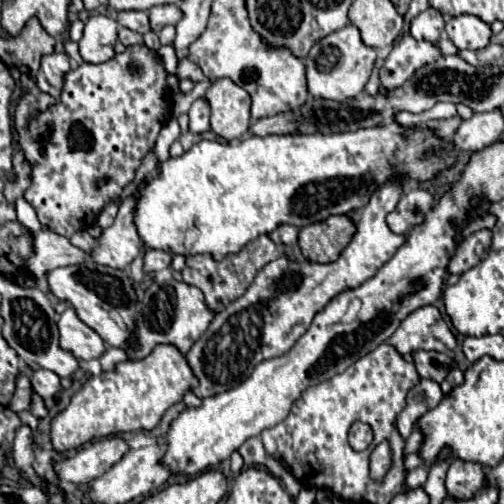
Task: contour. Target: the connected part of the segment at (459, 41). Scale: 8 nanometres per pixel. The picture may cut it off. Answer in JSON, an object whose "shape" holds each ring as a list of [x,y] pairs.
{"shape":[[[472,14],[454,16],[446,22],[446,34],[452,40],[452,44],[460,50],[480,50],[490,44],[492,30],[490,24],[482,22],[480,18]]]}

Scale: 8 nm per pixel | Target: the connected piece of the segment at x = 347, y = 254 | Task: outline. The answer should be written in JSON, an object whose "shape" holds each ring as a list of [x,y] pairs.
{"shape":[[[392,182],[384,184],[372,194],[370,202],[362,208],[360,220],[356,222],[358,230],[352,242],[344,248],[336,262],[320,264],[306,258],[292,260],[288,256],[280,256],[260,268],[244,296],[218,312],[208,330],[186,354],[186,360],[200,382],[196,388],[192,388],[192,392],[198,398],[208,398],[236,388],[252,374],[256,364],[288,352],[294,342],[308,330],[314,314],[320,312],[330,298],[372,278],[376,270],[388,262],[404,244],[404,236],[394,234],[386,226],[386,214],[396,208],[402,188],[402,184]]]}

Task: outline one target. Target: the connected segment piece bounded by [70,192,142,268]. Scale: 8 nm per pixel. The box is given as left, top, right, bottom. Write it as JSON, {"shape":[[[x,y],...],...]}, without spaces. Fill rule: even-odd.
{"shape":[[[136,192],[122,200],[116,222],[106,228],[98,240],[94,240],[86,230],[80,230],[72,234],[70,242],[90,252],[98,264],[110,268],[126,268],[142,246],[140,236],[136,234],[136,224],[132,222],[132,206],[136,206]]]}

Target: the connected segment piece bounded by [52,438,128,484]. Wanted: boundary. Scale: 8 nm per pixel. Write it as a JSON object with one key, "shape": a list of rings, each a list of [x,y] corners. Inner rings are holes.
{"shape":[[[104,438],[82,446],[72,458],[52,462],[52,468],[60,482],[88,484],[114,466],[126,450],[128,446],[122,438]]]}

